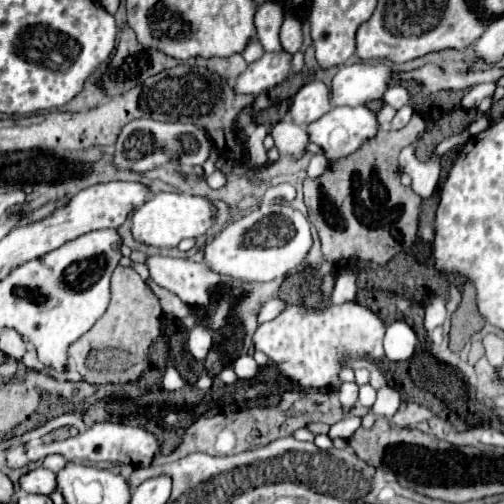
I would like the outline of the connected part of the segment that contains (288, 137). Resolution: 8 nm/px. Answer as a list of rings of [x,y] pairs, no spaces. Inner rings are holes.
[[[281,120],[273,126],[273,140],[275,148],[281,156],[303,156],[303,150],[309,142],[307,130],[303,126],[297,126],[289,120]]]

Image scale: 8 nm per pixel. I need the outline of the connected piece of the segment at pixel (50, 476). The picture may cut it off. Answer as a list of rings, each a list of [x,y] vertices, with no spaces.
[[[35,468],[25,472],[19,478],[19,488],[25,492],[33,492],[33,494],[51,494],[53,490],[57,490],[57,482],[55,482],[55,474],[47,468]]]

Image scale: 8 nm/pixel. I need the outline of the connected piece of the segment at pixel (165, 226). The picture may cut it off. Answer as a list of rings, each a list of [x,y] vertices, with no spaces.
[[[159,192],[143,202],[131,216],[131,234],[137,242],[153,248],[175,248],[183,238],[199,238],[211,228],[215,206],[209,198],[177,192]]]

